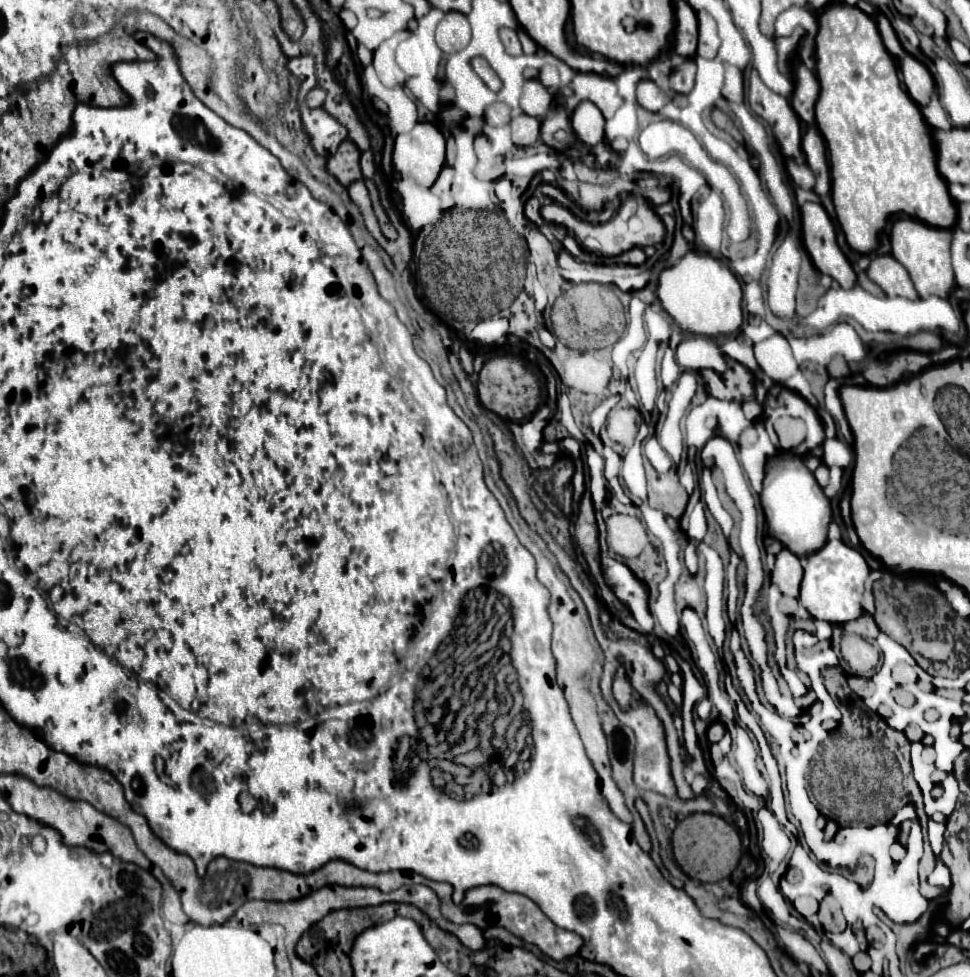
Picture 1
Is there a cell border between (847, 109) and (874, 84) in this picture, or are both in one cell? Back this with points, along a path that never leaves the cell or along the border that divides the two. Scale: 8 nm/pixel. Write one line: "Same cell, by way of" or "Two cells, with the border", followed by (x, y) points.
Same cell, by way of (860, 98), (867, 90), (878, 88)

